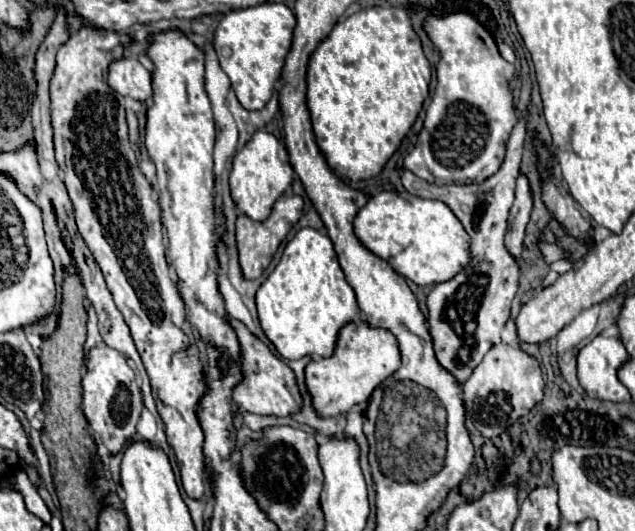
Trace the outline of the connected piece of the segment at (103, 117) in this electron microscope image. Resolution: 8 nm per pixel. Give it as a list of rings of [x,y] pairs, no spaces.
[[[83,25],[57,53],[57,67],[51,79],[51,123],[55,157],[65,171],[67,193],[75,207],[75,221],[89,251],[97,259],[107,287],[115,299],[117,309],[123,313],[135,347],[143,359],[147,375],[151,379],[157,411],[165,423],[167,441],[175,451],[181,471],[181,483],[185,493],[199,501],[205,493],[205,457],[203,457],[203,429],[197,421],[197,401],[203,395],[203,357],[199,349],[197,333],[185,321],[183,301],[177,295],[175,281],[169,275],[167,261],[163,259],[163,233],[159,221],[159,207],[151,199],[151,185],[137,167],[137,157],[131,151],[125,123],[123,97],[107,85],[107,67],[111,61],[123,55],[125,39],[115,31],[97,31]]]

